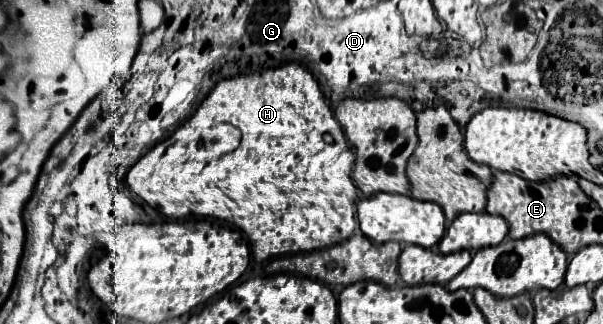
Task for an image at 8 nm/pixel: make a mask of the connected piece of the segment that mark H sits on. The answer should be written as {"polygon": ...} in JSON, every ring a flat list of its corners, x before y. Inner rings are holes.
{"polygon":[[287,63,283,67,277,69,265,69,261,73,249,73,249,75,235,75,231,79,223,79,219,81,213,91,203,99,203,103,199,105,199,109,193,113,193,117,189,121,185,121,183,125,179,125,171,137,159,141,155,147,151,147,127,173,125,181,129,185,131,191,135,191,143,201,147,201,149,205,161,209,167,217,173,219,183,219,183,217,207,217,207,219,215,219,221,223,227,223,239,231,243,231,249,237,251,243,251,253,255,257,255,261,265,261,269,257,277,257,277,255,285,255,285,253,305,253,305,251,315,251,321,247,329,247,329,245,337,245,347,241,355,229,357,229,357,219,355,219,355,201,357,201,357,187,351,181,351,165,353,165,353,147,349,145,349,141,343,135,343,129,339,127,339,123,335,121,329,105,323,99,323,93,317,85,317,81,313,79,311,71,305,69,299,63],[213,123,231,123,241,131,241,143,235,151,225,153,221,157,207,157,207,149,205,149,205,135,211,129]]}

